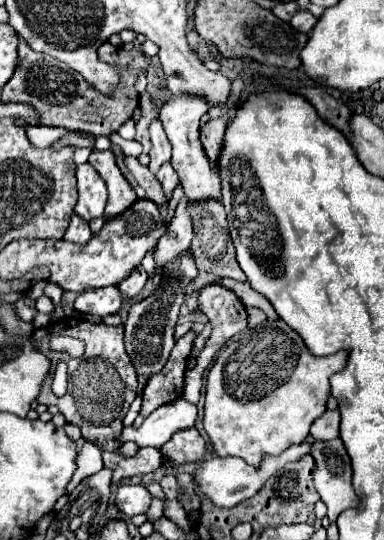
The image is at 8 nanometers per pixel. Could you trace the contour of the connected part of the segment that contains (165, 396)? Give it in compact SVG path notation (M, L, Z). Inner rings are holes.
M195 332L183 334L177 340L177 344L175 344L163 372L159 372L159 374L151 376L151 380L147 380L147 386L143 390L143 406L141 406L139 416L133 422L135 428L139 428L143 424L143 420L153 410L157 410L159 406L183 398L185 370L187 370L187 360L189 360L189 354L193 350L193 340L195 338L197 338Z

